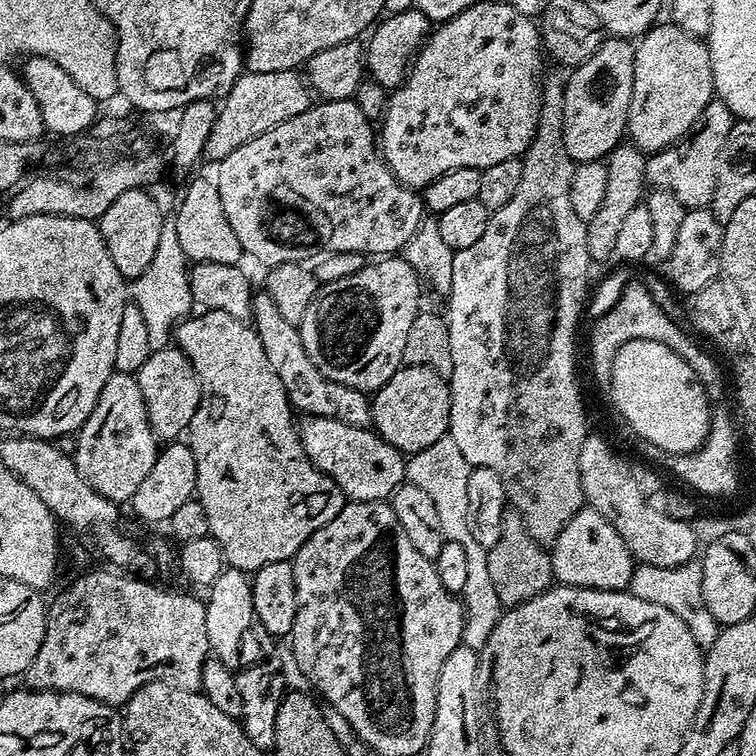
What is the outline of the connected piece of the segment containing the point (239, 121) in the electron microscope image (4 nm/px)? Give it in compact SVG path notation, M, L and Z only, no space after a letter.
M244 70L228 87L227 92L223 93L221 100L224 101L219 101L216 121L210 130L206 149L207 159L212 159L212 162L224 160L226 154L238 150L238 146L250 142L250 138L258 138L258 134L266 134L266 130L311 108L314 103L314 92L309 81L296 70Z

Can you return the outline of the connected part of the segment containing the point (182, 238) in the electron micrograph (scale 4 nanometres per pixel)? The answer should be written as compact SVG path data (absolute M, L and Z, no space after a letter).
M200 176L187 181L188 189L176 208L174 219L178 243L192 262L222 262L223 264L241 263L242 249L238 242L238 234L234 234L234 226L230 226L230 218L226 218L226 210L222 210L222 198L218 194L215 179Z

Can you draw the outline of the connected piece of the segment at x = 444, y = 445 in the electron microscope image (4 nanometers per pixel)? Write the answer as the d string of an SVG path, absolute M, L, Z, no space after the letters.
M447 434L442 438L438 438L438 442L434 442L434 446L426 446L426 450L418 450L411 453L406 460L407 479L413 484L422 486L422 490L426 490L426 494L430 494L430 499L434 501L434 507L438 510L438 518L442 521L445 540L462 542L466 546L466 562L469 563L470 575L466 578L466 586L462 593L465 615L464 639L462 643L477 650L484 650L489 647L494 634L494 626L498 626L502 615L502 605L498 598L498 589L494 586L494 578L490 578L488 549L483 548L476 541L470 526L470 474L472 470L473 465L466 462L466 454L462 454L462 449L458 446L458 442L454 442L454 438Z

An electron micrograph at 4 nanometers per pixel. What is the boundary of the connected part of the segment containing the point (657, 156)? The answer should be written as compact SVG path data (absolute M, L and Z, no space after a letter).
M714 98L702 110L696 127L687 132L681 140L676 140L670 146L651 153L646 159L646 181L652 188L670 190L678 202L682 202L685 209L706 208L711 205L712 199L716 196L716 183L718 182L718 158L722 154L722 146L726 146L726 138L730 134L734 117L726 105L720 99Z

